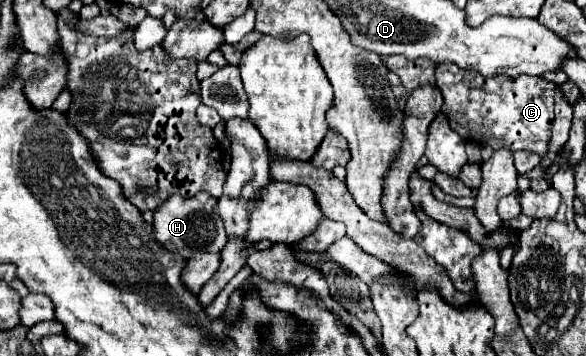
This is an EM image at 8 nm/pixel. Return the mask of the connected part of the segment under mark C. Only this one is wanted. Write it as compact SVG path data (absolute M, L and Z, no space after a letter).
M438 63L436 87L444 97L442 113L448 115L450 127L462 139L490 145L494 151L508 149L516 153L526 149L542 159L548 157L554 119L554 83L530 75L520 75L518 79L506 75L484 77L478 71L454 67L454 63Z

